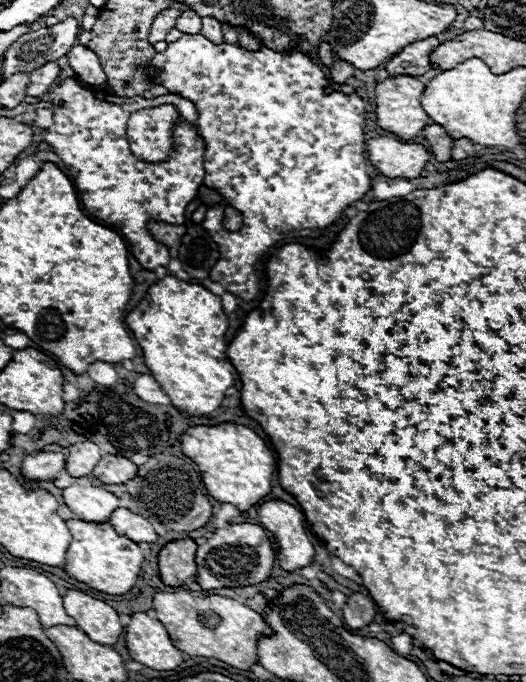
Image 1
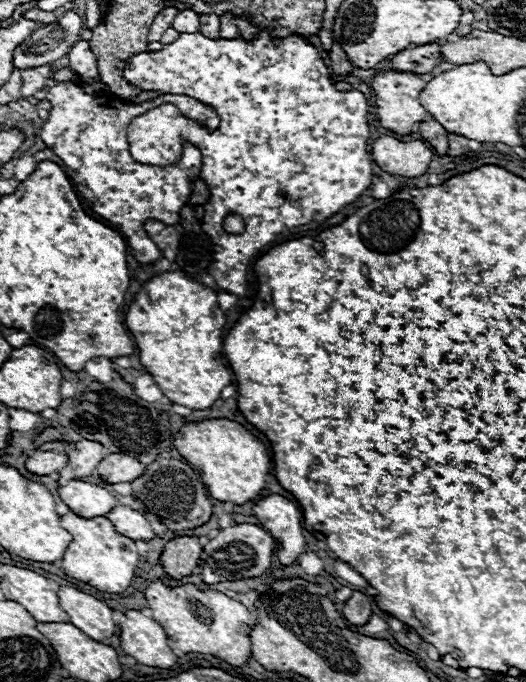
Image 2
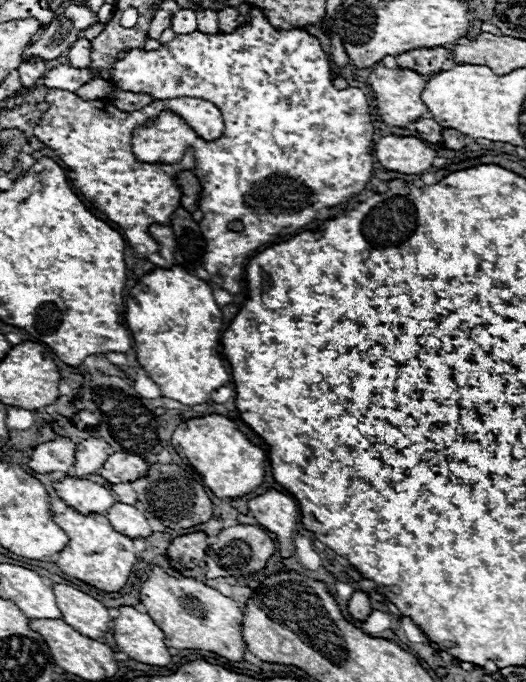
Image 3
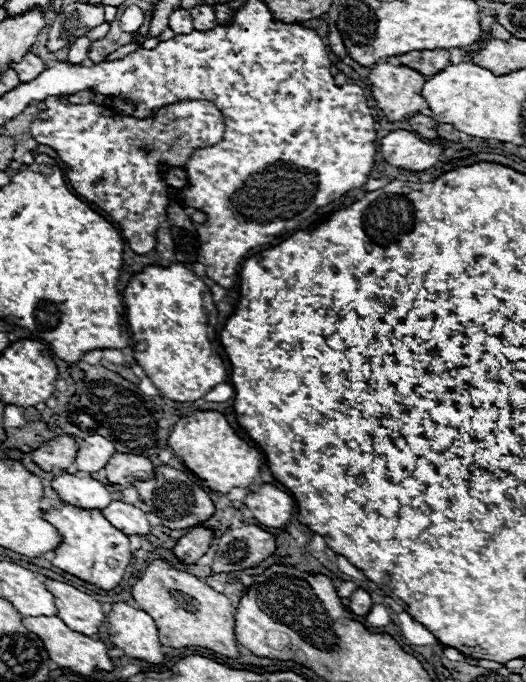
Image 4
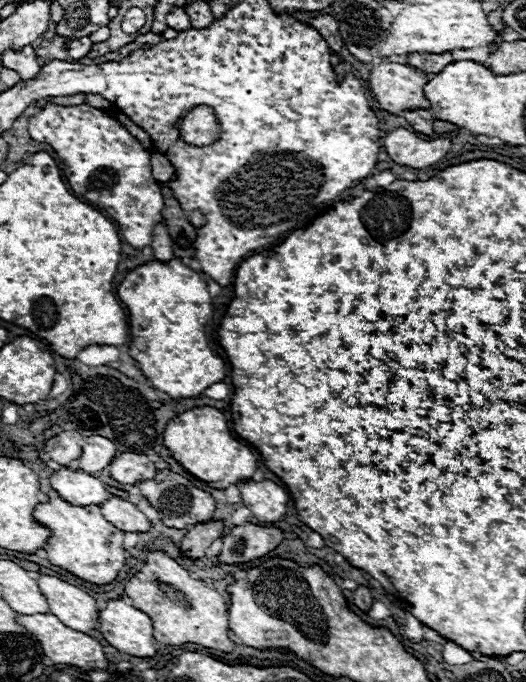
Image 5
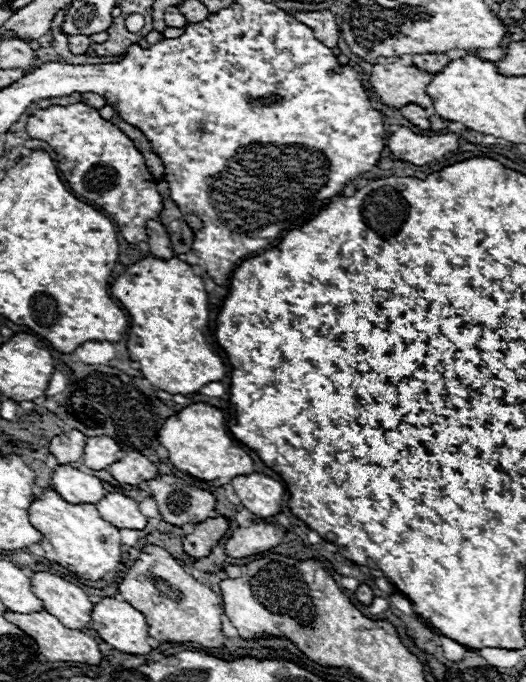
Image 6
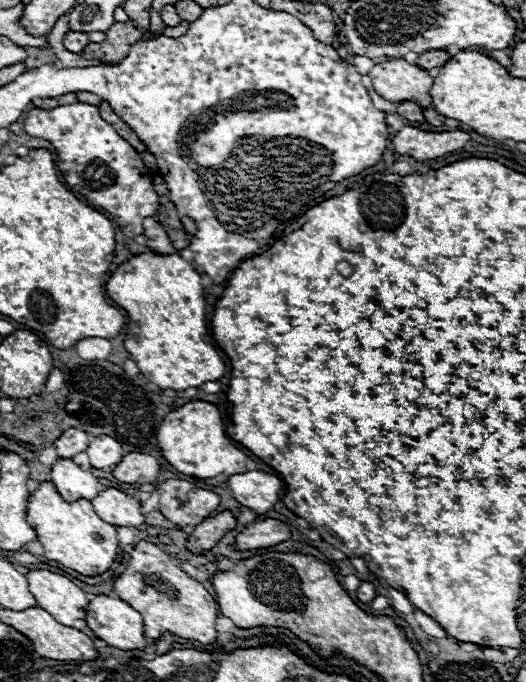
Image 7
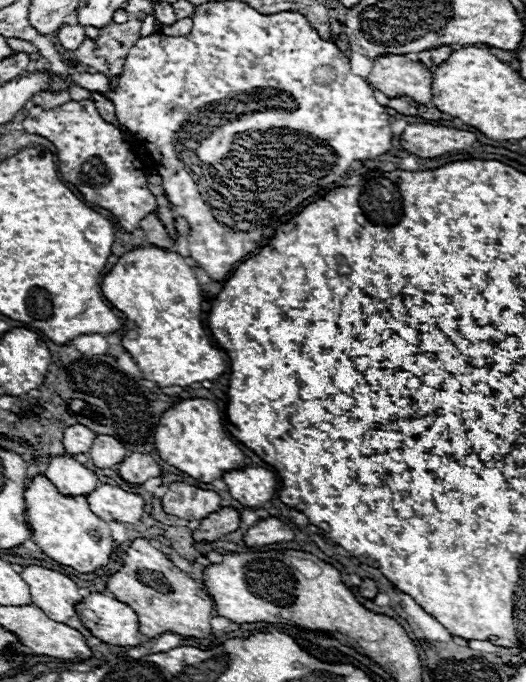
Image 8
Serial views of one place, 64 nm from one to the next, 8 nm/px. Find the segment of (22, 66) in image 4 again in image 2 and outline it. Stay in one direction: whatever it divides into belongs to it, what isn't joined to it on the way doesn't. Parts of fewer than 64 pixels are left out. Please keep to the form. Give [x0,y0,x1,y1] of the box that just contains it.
[22,64,52,96]

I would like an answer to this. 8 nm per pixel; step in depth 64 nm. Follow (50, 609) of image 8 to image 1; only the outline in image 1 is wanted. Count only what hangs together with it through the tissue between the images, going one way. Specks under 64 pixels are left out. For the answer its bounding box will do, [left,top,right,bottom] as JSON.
[62,590,124,646]

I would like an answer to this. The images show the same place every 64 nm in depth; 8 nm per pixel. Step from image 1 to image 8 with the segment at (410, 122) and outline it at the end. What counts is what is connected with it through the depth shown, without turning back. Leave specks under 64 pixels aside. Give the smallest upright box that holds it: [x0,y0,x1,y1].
[368,54,432,104]

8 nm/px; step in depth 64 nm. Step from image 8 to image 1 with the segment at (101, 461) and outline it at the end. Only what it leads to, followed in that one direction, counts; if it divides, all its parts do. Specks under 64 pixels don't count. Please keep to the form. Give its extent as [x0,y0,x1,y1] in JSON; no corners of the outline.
[64,442,102,478]

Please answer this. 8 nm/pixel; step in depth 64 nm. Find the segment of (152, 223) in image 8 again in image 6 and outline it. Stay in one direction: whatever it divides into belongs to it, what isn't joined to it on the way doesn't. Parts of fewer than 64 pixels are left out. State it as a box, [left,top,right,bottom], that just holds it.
[148,220,174,258]

